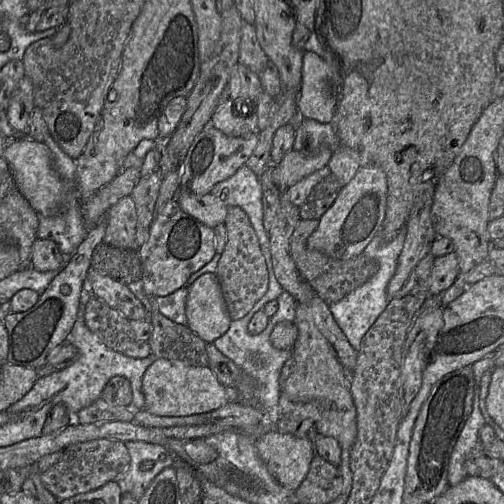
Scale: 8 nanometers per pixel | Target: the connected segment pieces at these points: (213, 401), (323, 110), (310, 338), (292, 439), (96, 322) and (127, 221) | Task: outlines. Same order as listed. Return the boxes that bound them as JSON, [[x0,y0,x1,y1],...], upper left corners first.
[[142,359,232,417],[298,51,337,123],[284,304,357,452],[255,430,316,490],[84,294,151,358],[103,195,138,249]]

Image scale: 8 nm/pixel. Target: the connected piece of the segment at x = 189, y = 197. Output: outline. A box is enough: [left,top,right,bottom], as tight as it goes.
[177,190,228,228]

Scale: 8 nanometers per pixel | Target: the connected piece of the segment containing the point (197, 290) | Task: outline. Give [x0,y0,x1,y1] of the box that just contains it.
[187,273,232,343]

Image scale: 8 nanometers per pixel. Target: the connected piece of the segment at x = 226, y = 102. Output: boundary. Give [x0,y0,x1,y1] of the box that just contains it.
[210,98,259,138]

